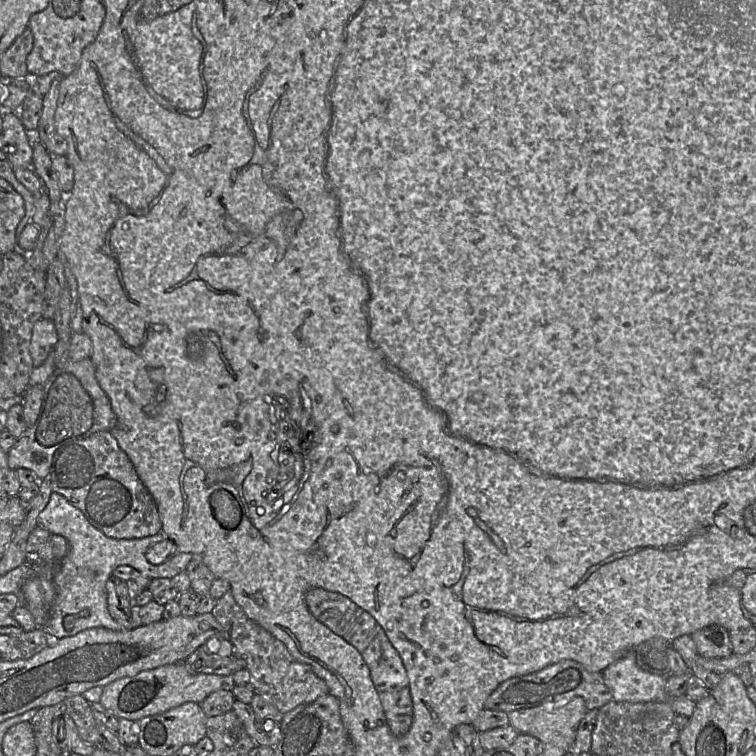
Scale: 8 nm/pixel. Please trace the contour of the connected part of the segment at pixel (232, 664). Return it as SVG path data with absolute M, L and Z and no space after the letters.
M204 644L189 655L184 663L191 673L216 674L224 677L231 676L234 672L246 669L244 660L235 657L219 657L204 649Z

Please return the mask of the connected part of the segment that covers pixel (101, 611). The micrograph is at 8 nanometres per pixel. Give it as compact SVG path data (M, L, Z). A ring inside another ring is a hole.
M53 492L46 507L37 518L38 526L45 528L50 534L63 536L69 543L69 552L60 560L58 570L52 574L56 587L56 595L51 607L50 617L42 630L51 638L59 640L75 636L81 631L103 627L120 631L125 630L109 613L107 606L106 582L119 566L130 566L149 579L173 578L185 571L193 554L176 552L163 563L153 564L147 557L147 550L154 544L168 539L162 531L156 535L134 539L115 539L107 537L92 526L84 514L73 506L64 496ZM67 615L75 615L74 627L66 630L63 622Z

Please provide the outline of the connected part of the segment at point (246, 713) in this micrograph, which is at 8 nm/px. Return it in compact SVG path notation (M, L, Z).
M235 700L232 711L241 720L247 734L261 746L274 748L280 740L280 725L270 719L262 719L254 713L249 704Z

